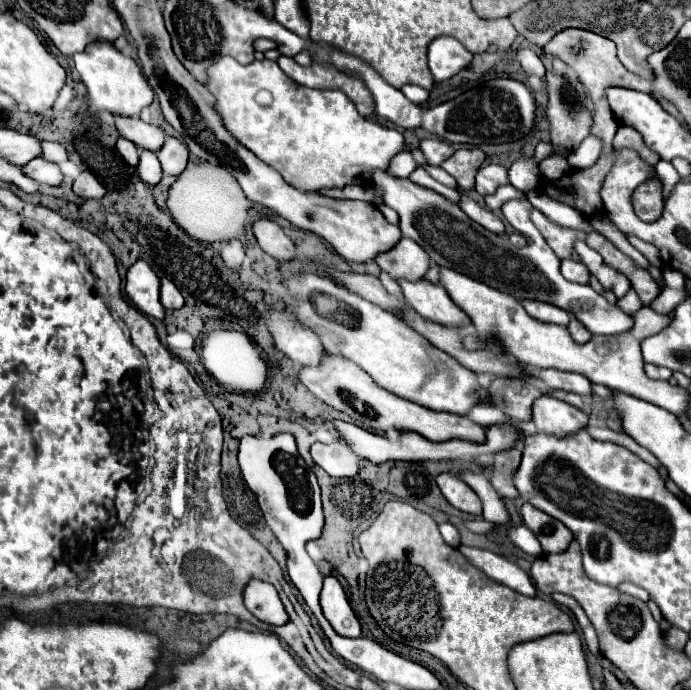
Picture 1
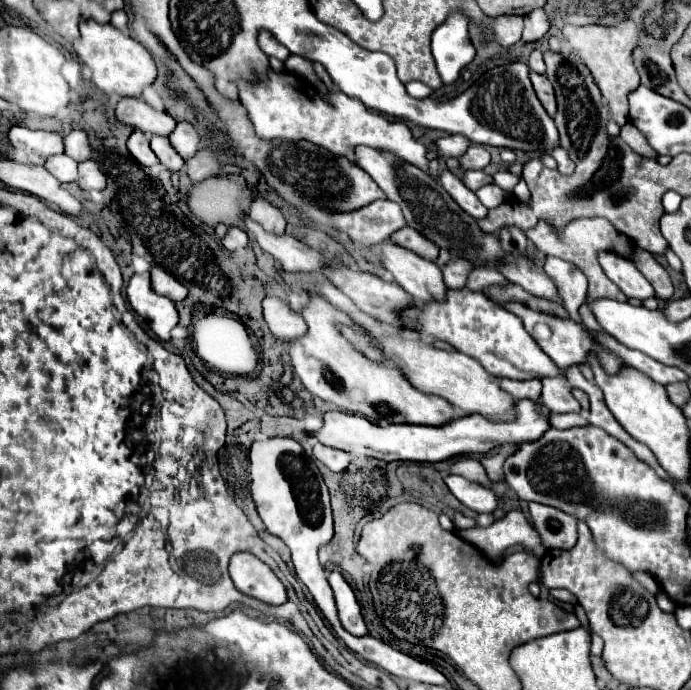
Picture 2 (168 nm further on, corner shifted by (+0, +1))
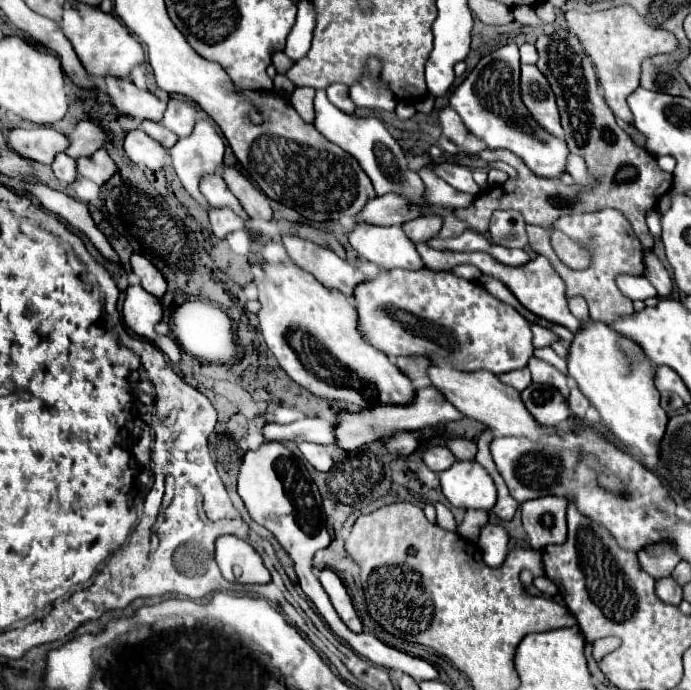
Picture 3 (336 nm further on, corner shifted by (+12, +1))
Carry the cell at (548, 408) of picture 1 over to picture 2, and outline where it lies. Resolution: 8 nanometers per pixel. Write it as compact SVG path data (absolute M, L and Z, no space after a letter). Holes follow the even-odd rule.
M564 375L560 377L544 377L542 379L542 395L540 401L552 413L580 413L580 403L574 399L572 389Z

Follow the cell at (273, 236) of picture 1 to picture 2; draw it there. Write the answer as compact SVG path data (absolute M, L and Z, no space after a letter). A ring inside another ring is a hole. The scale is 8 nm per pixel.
M256 195L250 203L250 217L260 223L270 233L284 233L286 219L282 217L280 209L276 209L272 203L268 203L262 195Z

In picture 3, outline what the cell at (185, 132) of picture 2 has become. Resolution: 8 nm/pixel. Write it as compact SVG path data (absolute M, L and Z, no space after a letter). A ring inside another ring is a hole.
M170 99L168 101L168 109L164 113L162 125L166 129L170 129L172 133L176 133L178 137L188 137L194 129L196 123L196 109L194 105L180 101L180 99Z

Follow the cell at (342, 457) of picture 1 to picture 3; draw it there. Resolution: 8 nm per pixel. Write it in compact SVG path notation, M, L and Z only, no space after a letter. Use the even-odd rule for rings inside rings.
M300 443L298 445L300 453L304 455L304 459L318 471L330 471L332 467L332 455L326 447L316 445L316 443Z

